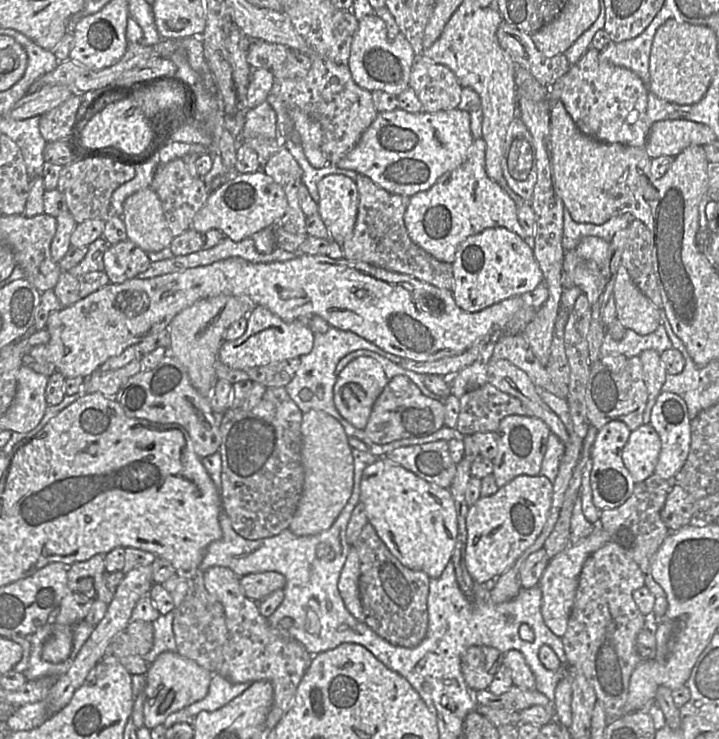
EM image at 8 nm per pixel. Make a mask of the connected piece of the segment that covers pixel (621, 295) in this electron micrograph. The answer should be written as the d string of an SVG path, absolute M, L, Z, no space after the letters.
M620 265L613 288L619 322L639 335L653 333L660 324L660 308L634 284L627 269Z

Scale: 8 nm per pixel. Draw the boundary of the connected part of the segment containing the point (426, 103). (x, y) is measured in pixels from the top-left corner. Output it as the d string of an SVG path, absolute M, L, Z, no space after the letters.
M418 56L411 67L409 86L428 113L457 108L462 86L446 66Z

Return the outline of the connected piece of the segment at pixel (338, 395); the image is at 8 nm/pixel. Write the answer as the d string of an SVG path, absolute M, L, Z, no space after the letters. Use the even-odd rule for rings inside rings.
M358 357L349 362L337 375L333 388L333 402L338 413L357 429L367 425L373 404L383 391L389 379L381 364L370 357Z

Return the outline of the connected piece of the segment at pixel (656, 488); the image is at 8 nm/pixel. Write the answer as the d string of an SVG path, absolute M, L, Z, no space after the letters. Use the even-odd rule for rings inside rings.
M655 474L636 483L630 497L619 507L601 511L598 525L610 537L610 542L617 544L623 552L632 559L641 569L645 577L645 584L654 597L652 616L657 623L667 610L667 599L662 587L652 578L651 561L658 548L669 535L670 530L663 523L660 511L672 487L672 481L664 480Z

